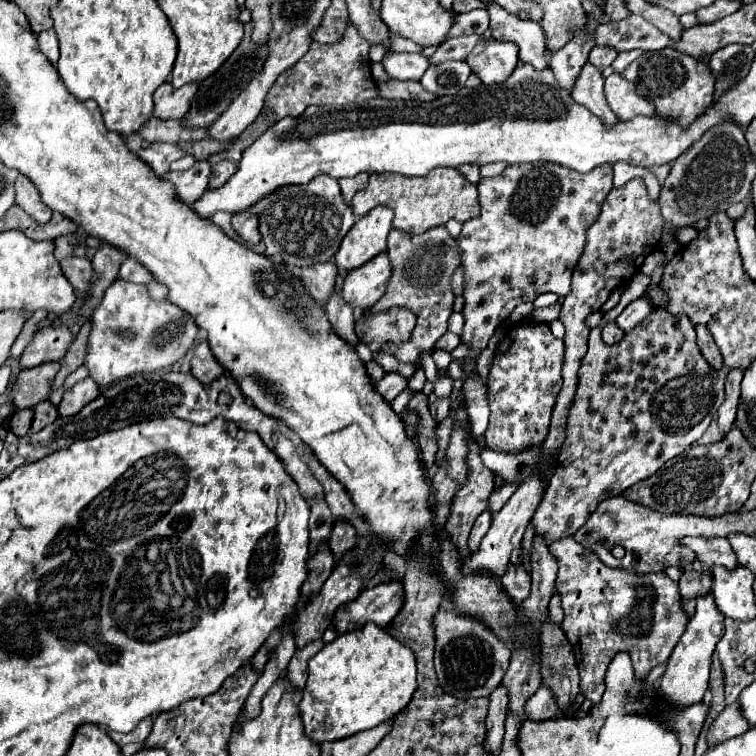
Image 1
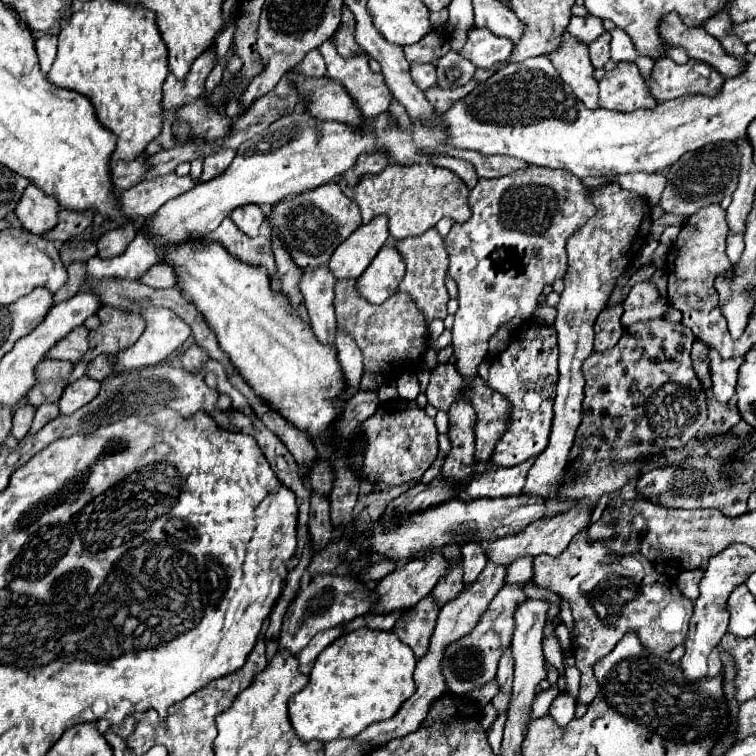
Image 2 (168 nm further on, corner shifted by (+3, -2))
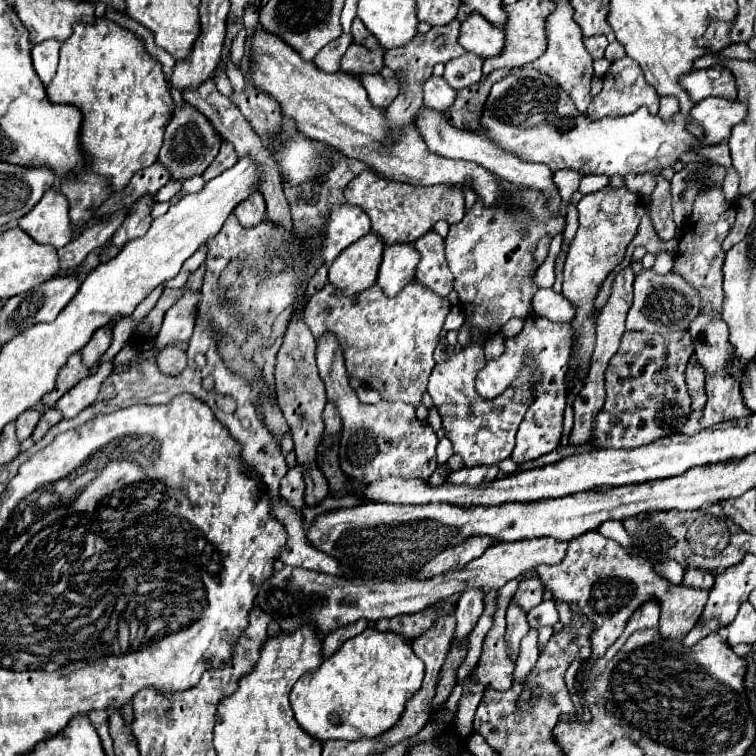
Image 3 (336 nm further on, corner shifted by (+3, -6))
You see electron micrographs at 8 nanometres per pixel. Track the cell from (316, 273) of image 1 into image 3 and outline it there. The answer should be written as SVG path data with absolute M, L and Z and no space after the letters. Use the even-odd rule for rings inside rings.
M329 331L317 339L317 367L327 389L327 399L339 407L343 419L339 461L347 477L357 479L357 483L375 483L377 479L387 479L393 475L417 479L431 477L431 473L437 469L435 449L439 439L427 423L421 423L415 417L415 407L409 407L401 401L379 401L377 405L363 405L347 383L341 345Z

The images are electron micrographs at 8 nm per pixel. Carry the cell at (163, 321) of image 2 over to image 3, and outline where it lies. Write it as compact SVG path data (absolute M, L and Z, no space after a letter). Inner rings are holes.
M185 293L167 313L161 325L159 335L155 337L153 351L161 351L169 345L187 343L191 339L195 327L195 311L197 311L199 293Z

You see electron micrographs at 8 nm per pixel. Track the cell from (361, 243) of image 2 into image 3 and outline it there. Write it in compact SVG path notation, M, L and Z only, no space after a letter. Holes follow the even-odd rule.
M365 235L365 239L353 243L349 251L341 251L341 255L331 263L329 283L345 295L355 295L357 291L371 287L377 279L383 247L385 243L379 235Z

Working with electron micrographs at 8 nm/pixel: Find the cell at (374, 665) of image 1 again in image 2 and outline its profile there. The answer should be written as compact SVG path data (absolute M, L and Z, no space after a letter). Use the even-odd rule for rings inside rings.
M355 629L333 641L319 657L305 689L289 699L289 719L303 741L353 739L371 723L391 719L415 693L415 655L393 631Z

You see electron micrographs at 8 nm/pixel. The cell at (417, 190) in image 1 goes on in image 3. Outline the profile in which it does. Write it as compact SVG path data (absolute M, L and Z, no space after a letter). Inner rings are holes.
M373 169L363 171L345 187L345 199L351 205L359 205L371 219L371 231L377 233L387 245L393 243L413 243L421 235L433 229L433 225L443 219L447 223L459 223L465 215L465 199L459 187L433 185L433 187L413 187L407 183L397 183L379 177Z

